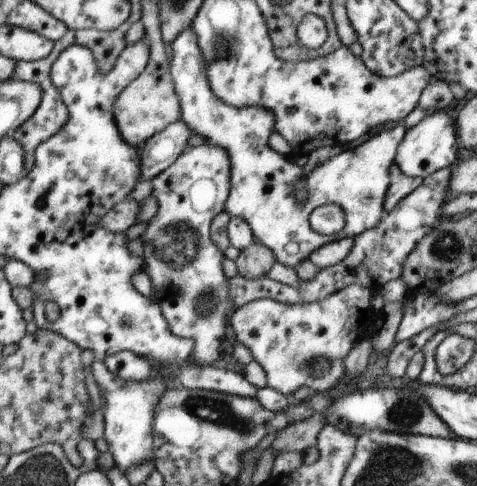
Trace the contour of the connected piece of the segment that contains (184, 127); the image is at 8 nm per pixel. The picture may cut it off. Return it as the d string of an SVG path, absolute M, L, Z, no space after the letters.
M183 119L167 126L139 148L141 156L141 180L151 181L167 170L189 147L193 132Z

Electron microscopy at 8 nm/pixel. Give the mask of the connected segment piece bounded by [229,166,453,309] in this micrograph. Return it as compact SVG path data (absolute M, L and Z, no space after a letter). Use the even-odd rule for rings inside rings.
M447 166L447 168L435 170L422 179L421 184L413 192L392 206L391 212L386 212L382 216L383 224L377 223L367 232L360 232L359 236L353 237L351 254L343 262L320 269L315 278L302 282L299 290L268 276L251 280L251 278L237 274L231 278L231 284L229 284L231 302L235 304L237 309L257 299L271 299L289 304L312 303L325 300L325 298L337 294L339 290L351 286L351 284L359 284L363 288L382 289L390 280L395 280L400 276L402 264L407 254L415 248L425 233L438 223L437 217L440 215L440 208L450 194L447 186L449 186L452 168L453 166Z

